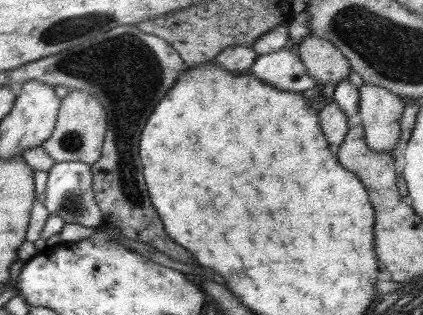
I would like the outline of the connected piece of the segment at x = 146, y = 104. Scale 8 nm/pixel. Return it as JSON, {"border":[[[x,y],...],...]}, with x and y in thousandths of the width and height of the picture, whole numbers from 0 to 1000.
{"border":[[[288,79],[137,175],[95,187],[85,200],[85,257],[113,270],[194,270],[199,289],[222,295],[251,356],[255,403],[241,486],[215,524],[220,610],[246,679],[243,708],[265,714],[300,759],[345,771],[383,810],[449,841],[459,829],[454,810],[388,740],[326,498],[326,448],[350,365],[359,365],[369,327],[411,276],[437,219],[435,190],[390,124],[336,105],[312,79]]]}

